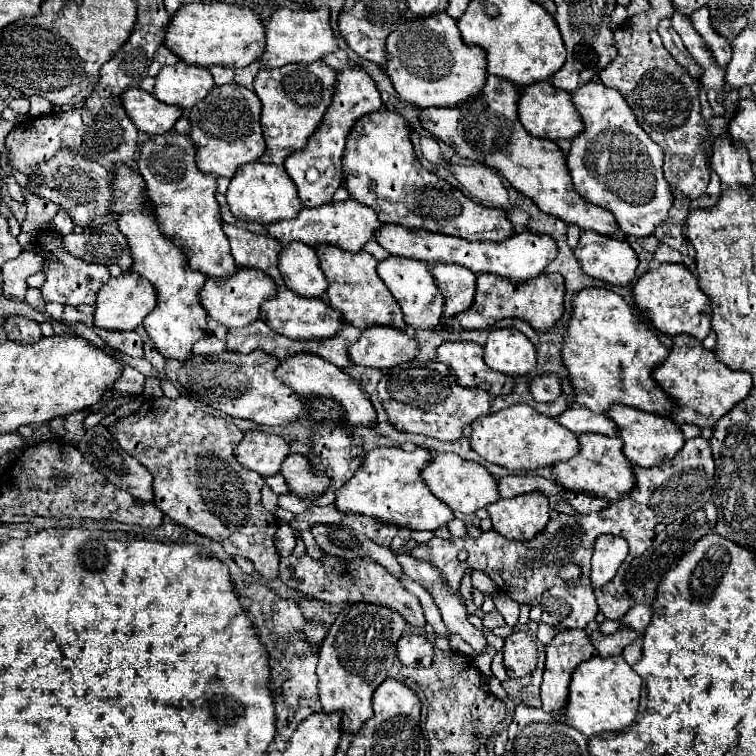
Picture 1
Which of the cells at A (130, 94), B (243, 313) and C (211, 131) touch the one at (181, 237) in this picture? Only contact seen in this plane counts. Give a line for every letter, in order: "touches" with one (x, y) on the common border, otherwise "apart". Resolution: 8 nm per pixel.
A: touches (161, 133)
B: touches (223, 276)
C: touches (195, 159)

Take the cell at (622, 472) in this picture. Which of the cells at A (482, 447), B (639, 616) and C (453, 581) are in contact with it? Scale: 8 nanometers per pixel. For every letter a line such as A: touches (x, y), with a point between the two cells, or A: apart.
A: touches (572, 456)
B: apart
C: touches (632, 486)

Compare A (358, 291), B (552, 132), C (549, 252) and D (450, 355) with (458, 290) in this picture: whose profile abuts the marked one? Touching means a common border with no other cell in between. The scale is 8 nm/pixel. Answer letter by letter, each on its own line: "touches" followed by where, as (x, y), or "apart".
A: apart
B: apart
C: touches (454, 264)
D: apart

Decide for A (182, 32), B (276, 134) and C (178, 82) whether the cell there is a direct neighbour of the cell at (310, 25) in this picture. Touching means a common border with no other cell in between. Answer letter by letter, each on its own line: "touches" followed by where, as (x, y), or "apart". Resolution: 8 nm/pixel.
A: touches (264, 40)
B: touches (291, 63)
C: apart

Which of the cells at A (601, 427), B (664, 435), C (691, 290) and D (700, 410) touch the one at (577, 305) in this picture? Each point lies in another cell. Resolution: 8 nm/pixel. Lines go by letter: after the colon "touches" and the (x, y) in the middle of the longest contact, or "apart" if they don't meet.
A: touches (589, 409)
B: touches (635, 407)
C: touches (646, 322)
D: touches (658, 384)

